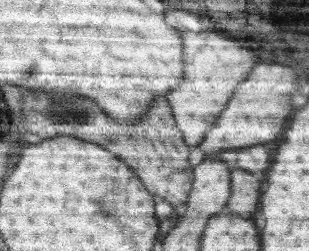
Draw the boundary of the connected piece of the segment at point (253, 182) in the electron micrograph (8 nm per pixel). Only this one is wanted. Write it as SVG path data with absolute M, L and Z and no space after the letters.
M231 170L231 194L222 214L251 218L259 204L261 180L245 170Z

